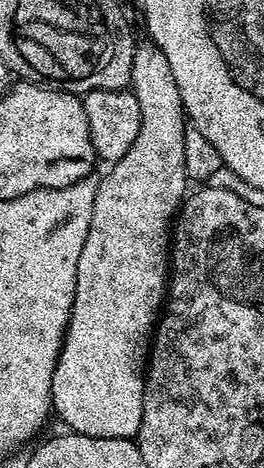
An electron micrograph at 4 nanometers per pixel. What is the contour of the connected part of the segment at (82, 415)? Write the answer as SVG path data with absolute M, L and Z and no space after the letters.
M139 47L132 58L132 78L130 88L136 102L140 102L140 134L136 142L132 142L132 150L120 158L120 162L109 165L106 177L98 180L96 202L92 206L92 226L88 226L88 238L84 242L84 250L80 250L80 262L76 270L76 290L70 311L70 322L66 325L66 339L62 341L62 352L56 362L56 370L52 374L52 398L50 399L53 411L59 416L70 432L79 432L81 436L95 436L96 438L112 438L124 440L137 437L140 422L144 414L144 386L146 385L146 370L148 357L154 339L154 330L164 308L164 301L168 291L168 273L170 271L170 248L172 245L172 225L182 207L183 200L188 195L186 188L185 132L188 127L186 107L182 105L180 90L176 90L176 78L172 78L172 69L168 67L168 58L153 47Z

